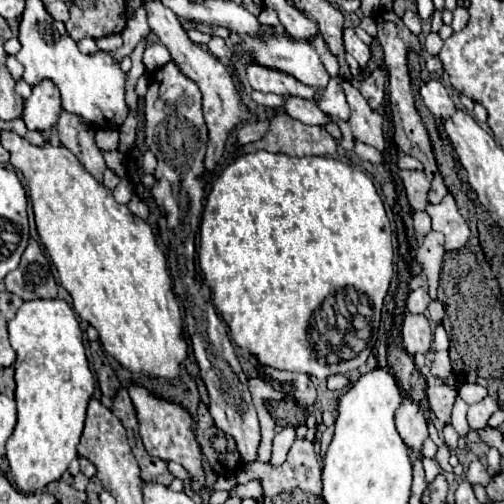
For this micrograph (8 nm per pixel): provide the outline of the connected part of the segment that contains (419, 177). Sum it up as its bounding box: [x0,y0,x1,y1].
[401,171,429,211]

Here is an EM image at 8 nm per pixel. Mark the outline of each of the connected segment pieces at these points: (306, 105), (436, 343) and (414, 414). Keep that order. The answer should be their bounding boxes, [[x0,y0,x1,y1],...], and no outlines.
[[281,95,329,125],[431,325,449,353],[395,397,429,453]]

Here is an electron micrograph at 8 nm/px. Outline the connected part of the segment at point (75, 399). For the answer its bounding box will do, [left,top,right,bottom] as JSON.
[7,299,95,493]

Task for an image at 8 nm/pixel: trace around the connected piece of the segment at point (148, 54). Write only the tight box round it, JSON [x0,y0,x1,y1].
[143,45,171,71]

